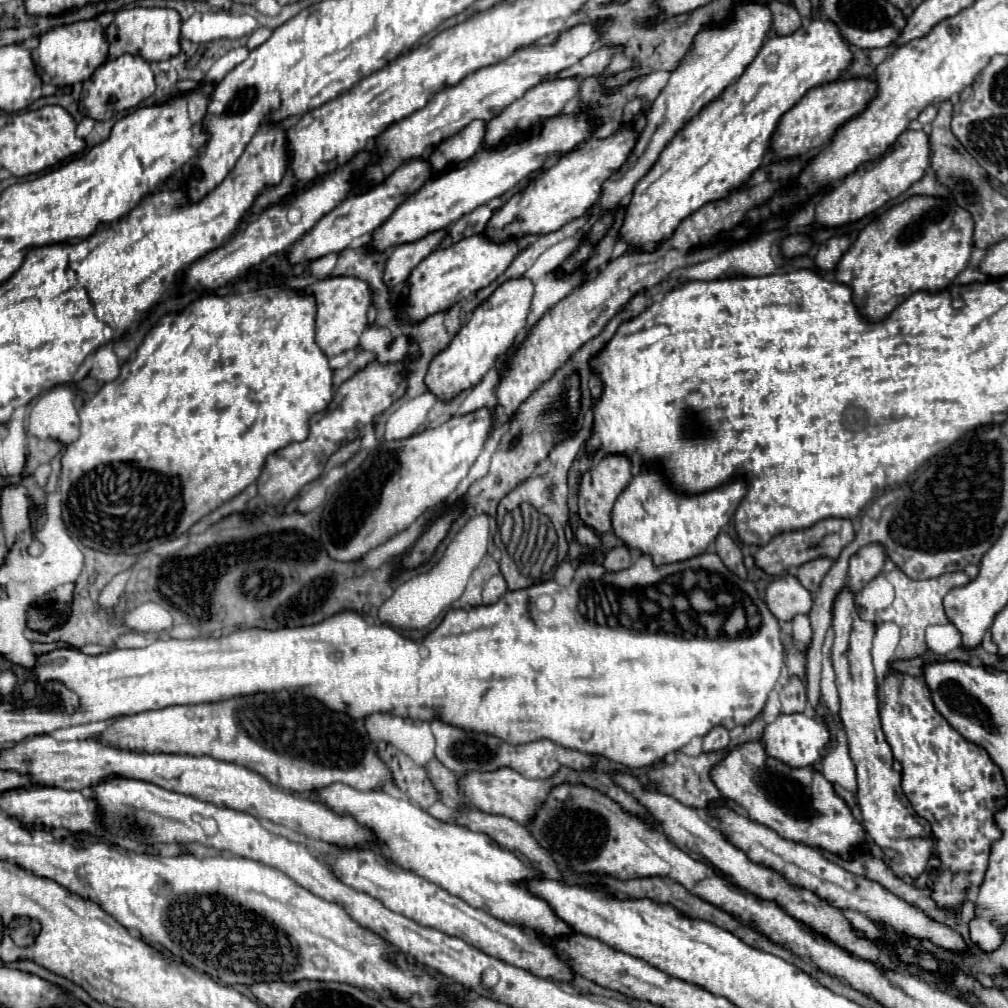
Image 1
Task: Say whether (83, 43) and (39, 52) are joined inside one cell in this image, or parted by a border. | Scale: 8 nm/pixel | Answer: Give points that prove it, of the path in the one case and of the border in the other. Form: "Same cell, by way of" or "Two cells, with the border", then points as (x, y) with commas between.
Same cell, by way of (64, 51)

